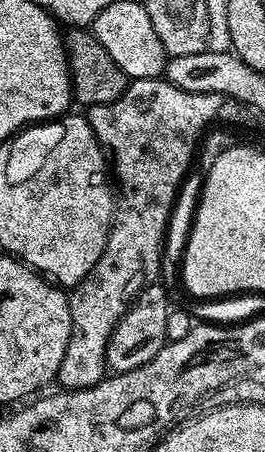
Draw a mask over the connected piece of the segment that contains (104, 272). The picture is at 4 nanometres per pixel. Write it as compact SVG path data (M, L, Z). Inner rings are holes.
M149 77L143 81L131 80L129 84L127 84L124 95L120 95L120 99L116 99L112 103L89 106L88 120L92 127L92 131L98 136L98 142L102 144L103 150L105 150L109 160L112 162L113 176L114 173L118 176L118 185L116 181L117 201L114 217L110 220L108 243L104 243L104 255L100 255L100 259L96 259L96 267L92 267L92 271L88 271L88 275L85 279L78 285L73 286L68 293L68 300L70 302L70 338L68 339L68 351L64 351L64 363L60 363L60 371L56 378L57 384L62 384L59 386L61 386L63 390L87 389L96 383L100 383L103 377L107 376L106 352L108 351L108 339L112 335L116 323L120 323L120 319L130 310L131 305L134 304L134 298L146 288L148 282L153 278L150 276L158 269L158 260L162 257L162 240L166 237L166 224L170 221L170 212L174 209L174 200L178 197L178 188L181 187L182 180L185 179L186 172L189 171L190 164L194 161L194 152L196 154L199 152L200 142L207 132L206 124L208 124L210 120L213 122L215 118L217 118L222 100L223 98L219 97L217 93L193 93L192 91L182 91L180 87L176 87L171 81Z

